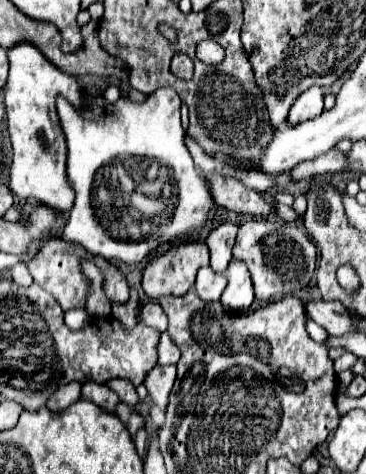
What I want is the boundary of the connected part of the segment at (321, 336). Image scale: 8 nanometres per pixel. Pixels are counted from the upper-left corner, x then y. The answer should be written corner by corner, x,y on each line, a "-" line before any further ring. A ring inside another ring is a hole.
311,319
307,321
307,333
309,333
309,337
313,339
313,341
317,341
317,343
325,343
325,339
327,339
327,333
325,333
325,329
321,329
317,323
313,323

